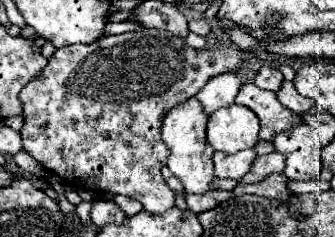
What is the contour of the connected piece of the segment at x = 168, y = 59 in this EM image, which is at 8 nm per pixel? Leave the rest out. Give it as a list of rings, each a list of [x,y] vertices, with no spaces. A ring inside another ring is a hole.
[[[138,29],[134,33],[104,35],[88,45],[78,43],[60,47],[48,59],[46,67],[20,91],[24,107],[24,127],[20,129],[24,151],[28,151],[44,169],[56,173],[70,189],[126,195],[140,201],[148,213],[164,213],[174,207],[174,191],[160,175],[170,153],[160,135],[164,113],[176,103],[196,95],[208,79],[224,71],[240,69],[248,55],[254,53],[240,49],[234,43],[216,43],[214,47],[194,49],[164,29]]]

